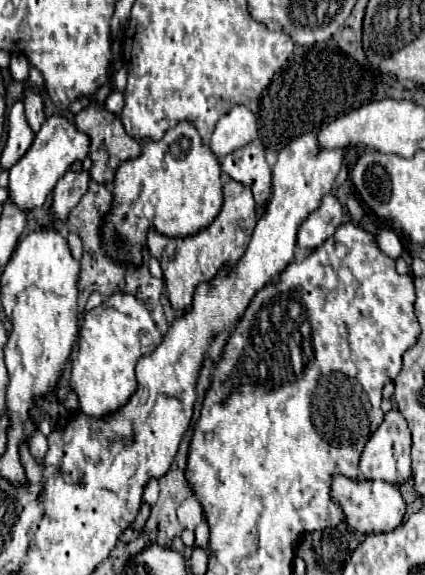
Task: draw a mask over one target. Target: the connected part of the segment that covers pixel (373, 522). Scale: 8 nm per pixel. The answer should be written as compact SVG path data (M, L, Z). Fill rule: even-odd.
M334 476L332 482L332 498L342 506L346 524L352 526L358 534L372 534L372 532L392 532L402 524L406 514L406 502L400 496L398 486L388 484L384 480L348 480L344 476Z

